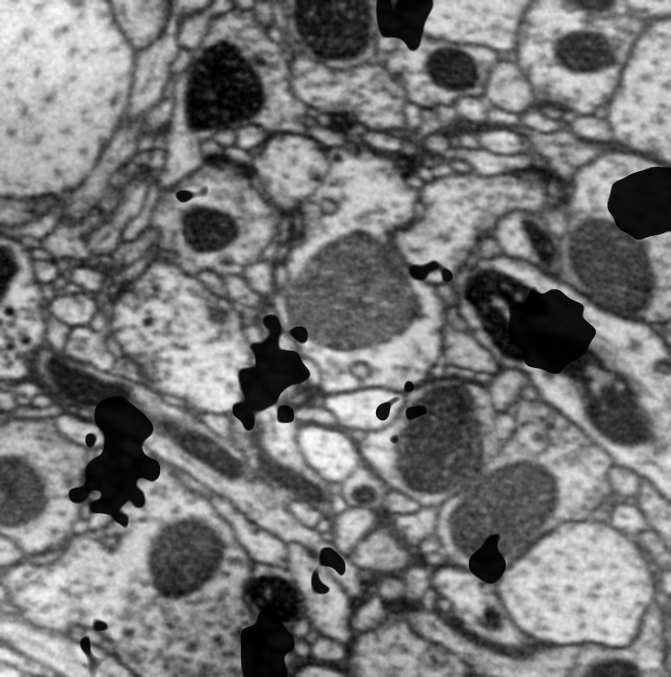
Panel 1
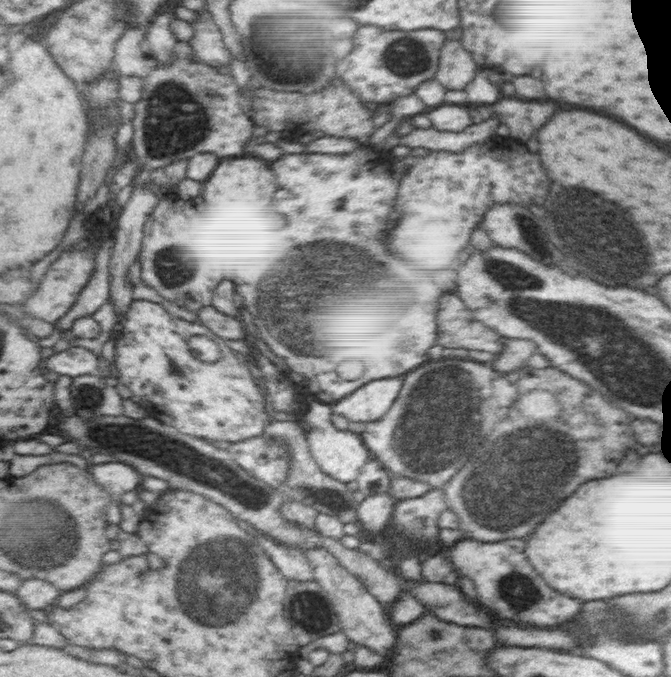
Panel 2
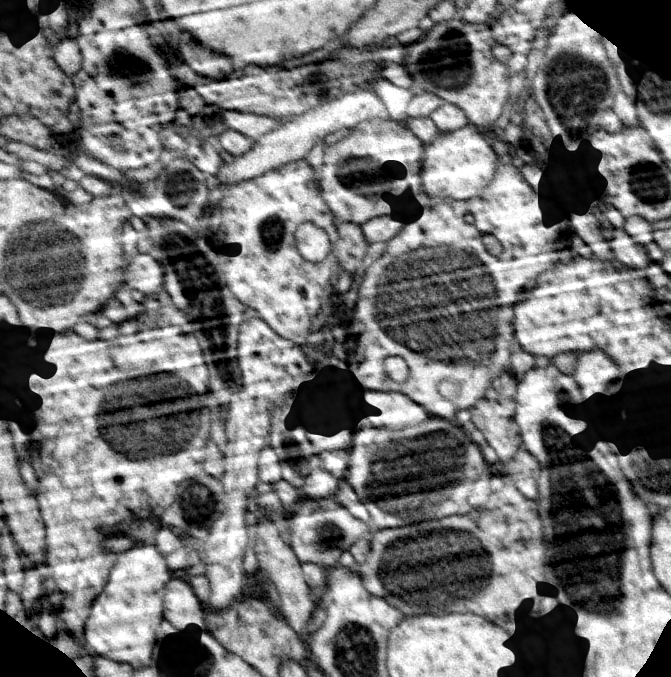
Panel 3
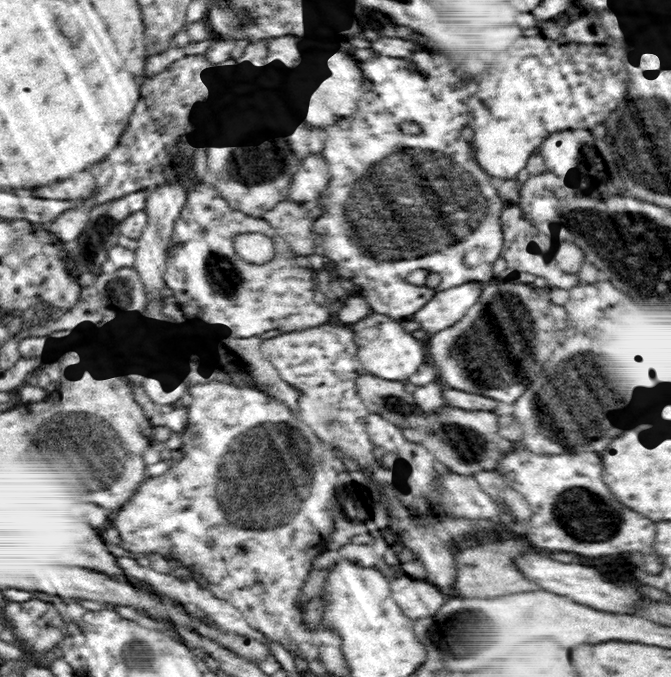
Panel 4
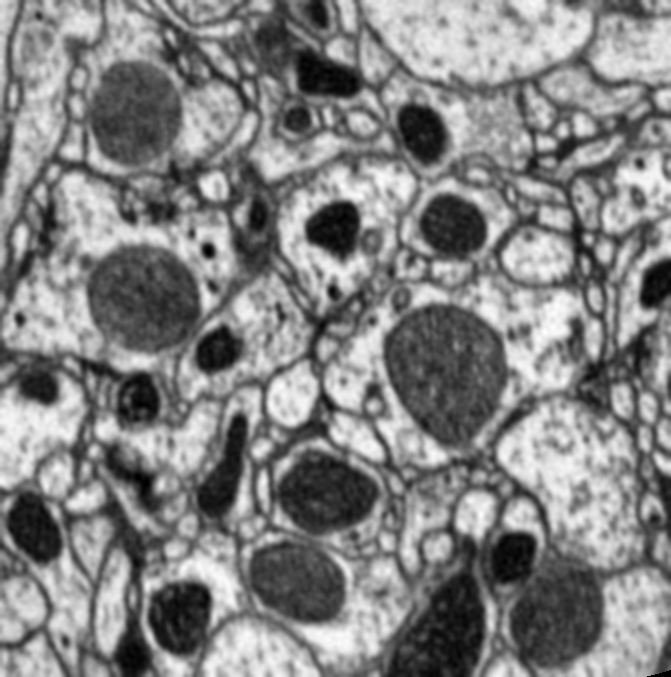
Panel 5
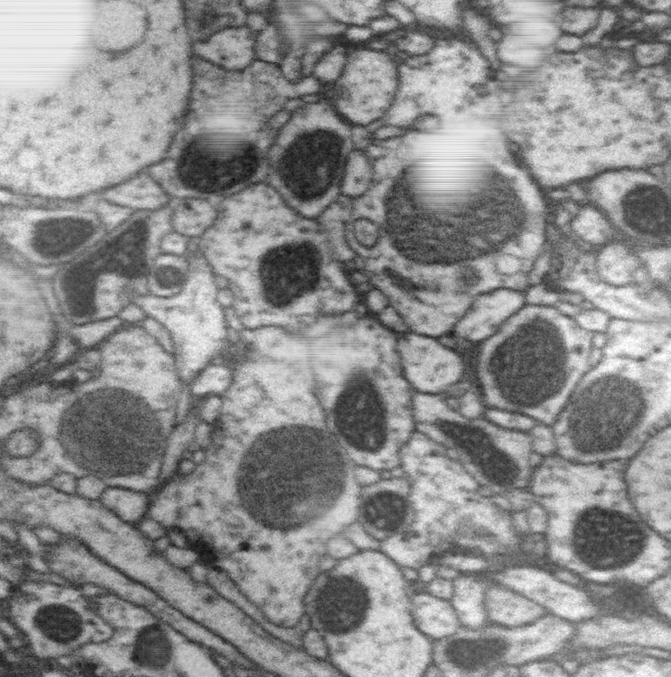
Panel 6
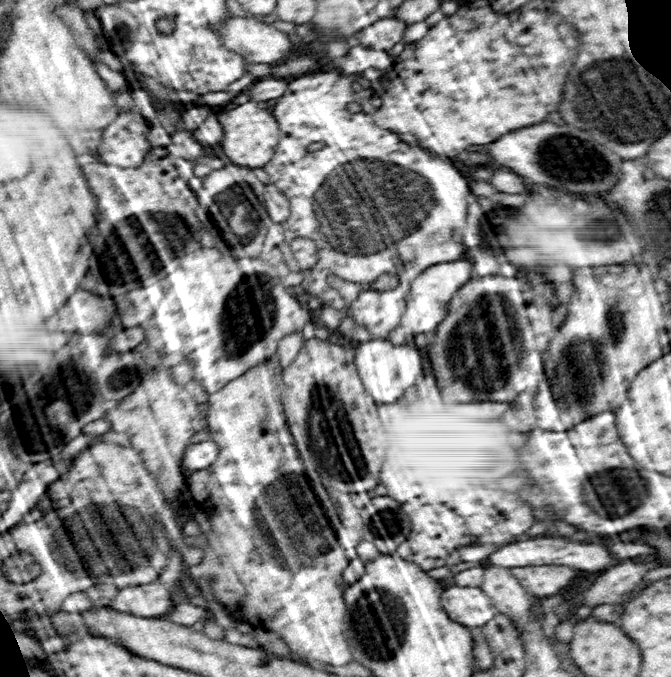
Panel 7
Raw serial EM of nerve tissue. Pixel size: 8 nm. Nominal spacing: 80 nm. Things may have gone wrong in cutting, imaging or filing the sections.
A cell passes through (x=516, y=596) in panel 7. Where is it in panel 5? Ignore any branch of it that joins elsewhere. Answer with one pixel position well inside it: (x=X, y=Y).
(x=87, y=499)

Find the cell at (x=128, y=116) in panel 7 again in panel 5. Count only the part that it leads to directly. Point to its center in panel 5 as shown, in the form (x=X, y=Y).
(x=540, y=114)

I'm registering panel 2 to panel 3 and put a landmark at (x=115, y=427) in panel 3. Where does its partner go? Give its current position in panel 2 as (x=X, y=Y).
(x=200, y=607)

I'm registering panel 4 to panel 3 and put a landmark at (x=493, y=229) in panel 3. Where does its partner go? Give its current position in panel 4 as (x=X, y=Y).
(x=403, y=117)

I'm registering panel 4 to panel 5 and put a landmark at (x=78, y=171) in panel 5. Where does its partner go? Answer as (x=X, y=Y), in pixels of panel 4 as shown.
(x=121, y=514)

